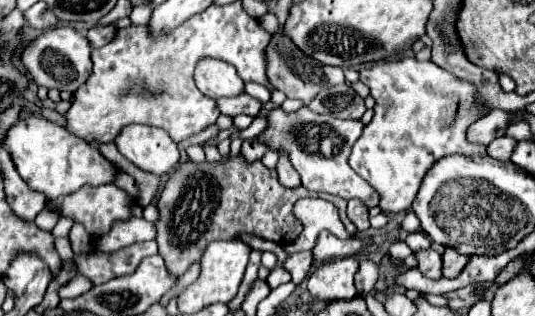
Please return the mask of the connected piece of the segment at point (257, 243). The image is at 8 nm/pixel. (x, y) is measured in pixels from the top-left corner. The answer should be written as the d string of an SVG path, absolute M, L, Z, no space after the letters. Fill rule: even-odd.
M238 233L236 239L246 241L246 245L250 245L252 249L258 249L258 251L272 251L272 253L276 253L276 257L278 257L278 265L282 265L282 261L288 257L288 255L284 253L284 249L282 249L278 243L274 243L274 241L266 241L266 239L254 237L254 235L250 235L250 233Z

